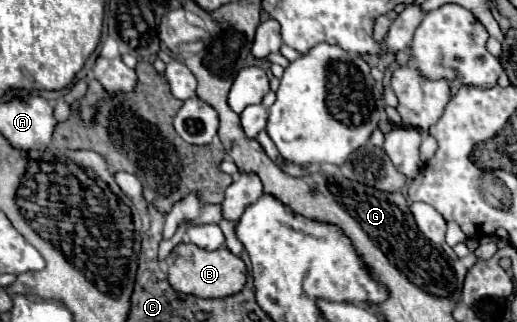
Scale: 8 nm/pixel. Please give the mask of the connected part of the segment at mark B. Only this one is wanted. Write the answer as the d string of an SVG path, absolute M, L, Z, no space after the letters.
M180 243L166 257L166 263L168 263L168 281L180 293L198 297L226 297L226 295L236 295L246 283L244 261L226 247L220 247L216 251L206 251L192 243Z

